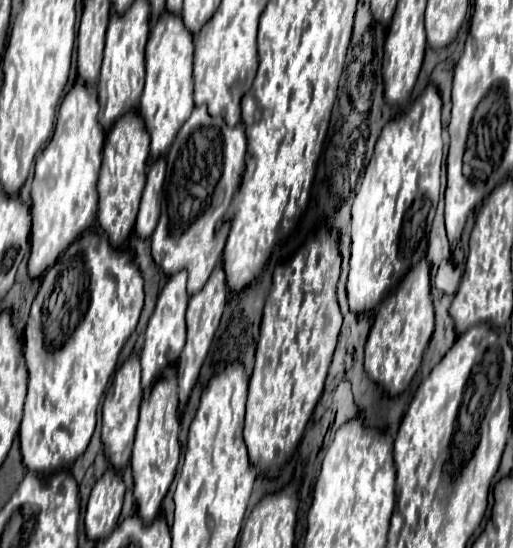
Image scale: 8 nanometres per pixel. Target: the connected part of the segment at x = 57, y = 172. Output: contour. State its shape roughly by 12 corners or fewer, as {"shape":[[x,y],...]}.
{"shape":[[75,80],[35,162],[29,276],[97,214],[103,128]]}

